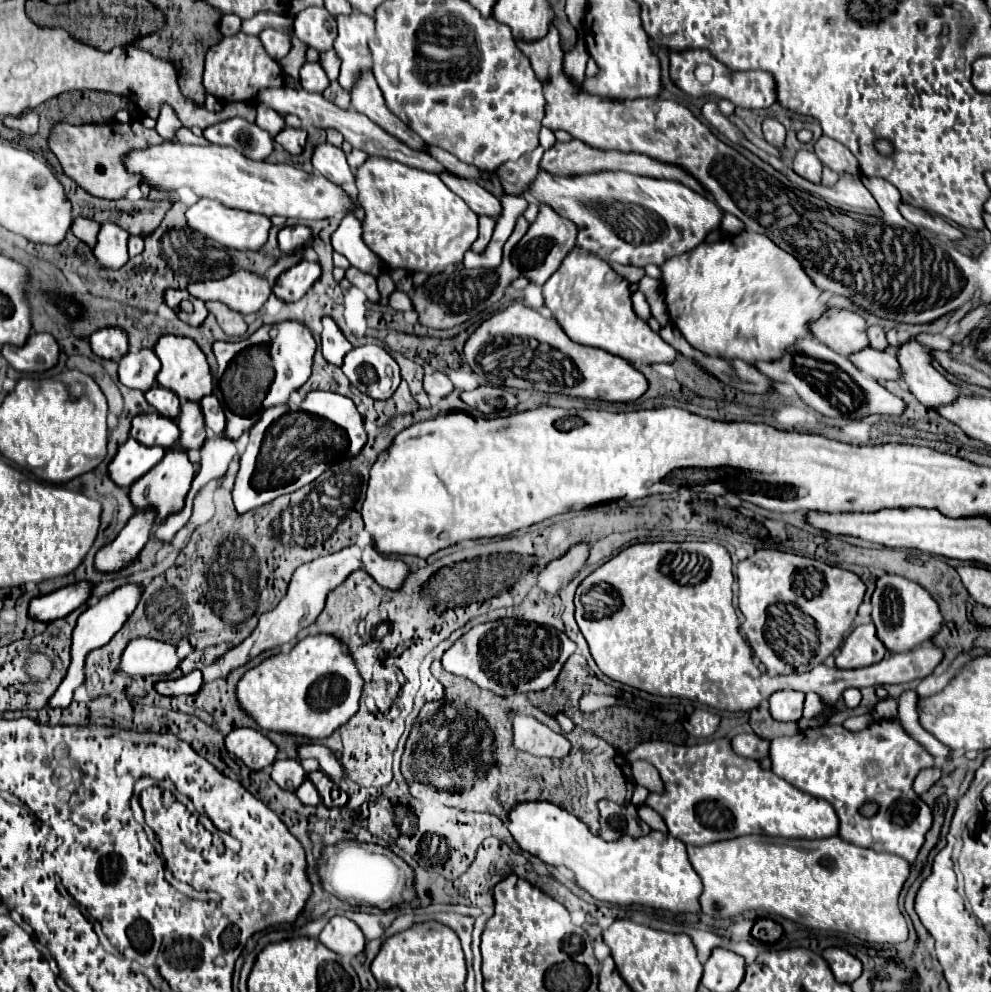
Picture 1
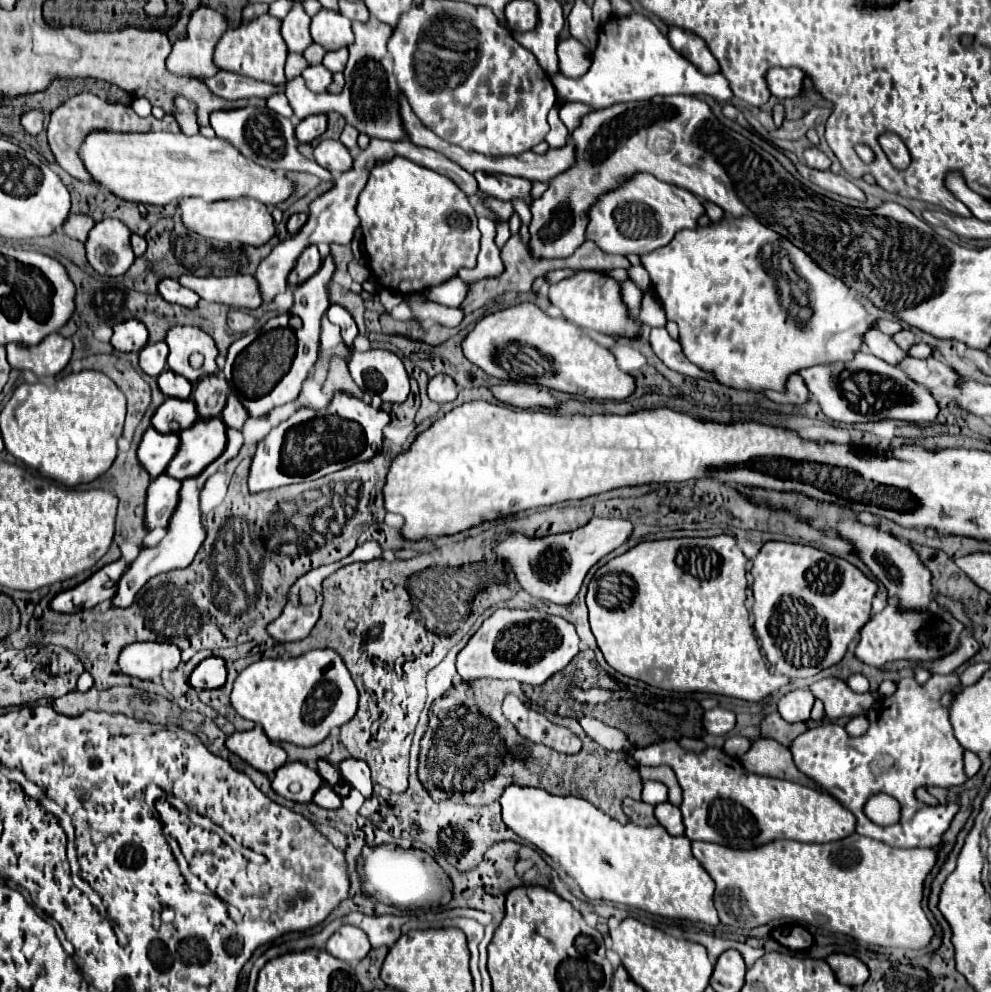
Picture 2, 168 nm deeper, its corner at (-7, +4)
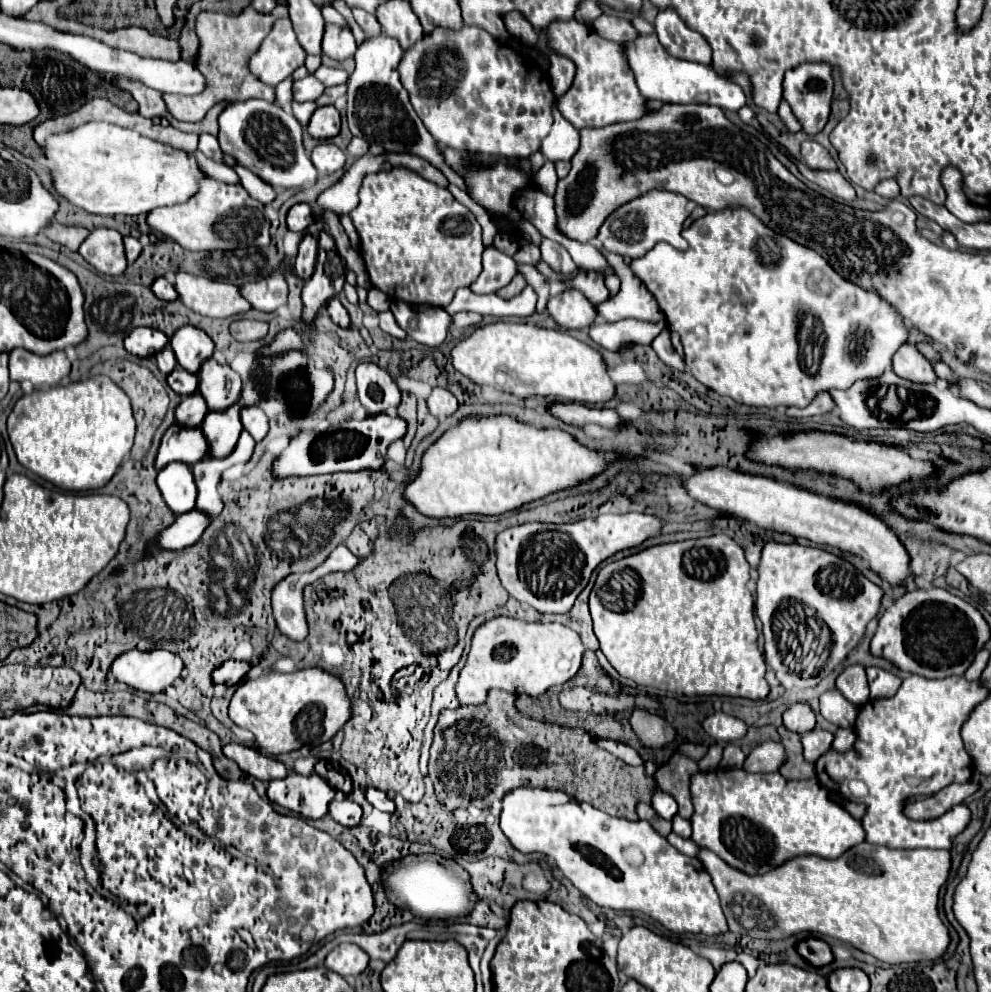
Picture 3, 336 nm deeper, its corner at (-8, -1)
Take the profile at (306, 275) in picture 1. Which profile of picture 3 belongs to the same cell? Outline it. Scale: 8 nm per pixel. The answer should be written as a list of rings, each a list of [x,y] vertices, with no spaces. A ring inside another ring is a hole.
[[[304,233],[302,241],[300,241],[300,249],[294,261],[294,273],[300,279],[310,279],[314,273],[314,265],[316,265],[316,257],[318,257],[318,243],[316,237],[310,233]]]

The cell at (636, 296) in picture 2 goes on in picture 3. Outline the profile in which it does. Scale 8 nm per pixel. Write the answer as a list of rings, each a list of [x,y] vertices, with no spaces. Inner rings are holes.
[[[578,269],[578,273],[564,281],[562,283],[562,291],[568,291],[568,289],[576,289],[576,291],[582,291],[586,295],[586,299],[590,299],[590,303],[602,303],[602,301],[608,301],[610,293],[604,285],[604,277],[600,273],[594,273],[594,271],[588,271],[588,269]]]

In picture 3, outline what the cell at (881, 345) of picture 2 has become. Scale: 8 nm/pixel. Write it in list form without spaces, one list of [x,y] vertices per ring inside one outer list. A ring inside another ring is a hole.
[[[910,343],[900,347],[900,351],[894,355],[892,369],[898,377],[914,381],[914,383],[936,383],[938,381],[932,369],[932,363]]]

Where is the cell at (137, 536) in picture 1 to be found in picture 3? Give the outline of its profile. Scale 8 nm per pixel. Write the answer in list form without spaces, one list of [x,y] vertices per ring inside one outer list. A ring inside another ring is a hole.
[[[170,463],[170,467],[162,467],[158,473],[158,487],[166,505],[174,513],[180,515],[194,509],[196,487],[192,471],[186,463]]]

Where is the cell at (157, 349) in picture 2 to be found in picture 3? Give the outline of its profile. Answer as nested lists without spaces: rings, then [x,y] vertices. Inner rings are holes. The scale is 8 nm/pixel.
[[[166,347],[164,351],[160,351],[160,353],[156,355],[156,361],[158,361],[158,367],[160,367],[160,371],[162,371],[164,375],[168,375],[170,371],[174,371],[174,367],[178,365],[172,347]]]

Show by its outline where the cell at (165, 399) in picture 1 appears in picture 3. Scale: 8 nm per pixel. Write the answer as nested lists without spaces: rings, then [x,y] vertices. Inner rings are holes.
[[[176,367],[166,379],[168,379],[168,385],[182,397],[192,395],[198,387],[198,375],[190,375],[188,371],[182,371],[182,367]]]

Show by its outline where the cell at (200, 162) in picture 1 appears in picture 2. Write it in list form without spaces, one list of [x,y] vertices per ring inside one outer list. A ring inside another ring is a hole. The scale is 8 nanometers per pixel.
[[[93,132],[81,146],[81,158],[97,184],[123,200],[143,204],[175,204],[185,196],[199,196],[205,202],[253,198],[273,208],[295,192],[295,182],[281,170],[257,166],[229,142],[201,134]]]

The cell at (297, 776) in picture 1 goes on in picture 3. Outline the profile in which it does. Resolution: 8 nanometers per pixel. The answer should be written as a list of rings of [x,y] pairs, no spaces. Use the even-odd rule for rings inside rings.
[[[288,775],[286,779],[270,781],[268,799],[288,811],[300,813],[308,819],[322,819],[328,815],[328,805],[336,789],[330,787],[320,775]]]

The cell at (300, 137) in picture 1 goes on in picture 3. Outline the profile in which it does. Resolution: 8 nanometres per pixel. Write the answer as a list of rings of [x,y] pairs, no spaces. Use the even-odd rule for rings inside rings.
[[[326,105],[326,107],[318,107],[308,123],[308,131],[312,137],[316,139],[330,139],[336,137],[340,133],[340,113],[334,105]]]

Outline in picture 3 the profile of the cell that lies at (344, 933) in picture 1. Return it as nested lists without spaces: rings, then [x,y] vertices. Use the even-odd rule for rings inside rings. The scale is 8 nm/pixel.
[[[354,943],[338,945],[328,957],[326,967],[338,975],[360,975],[368,967],[368,955]]]

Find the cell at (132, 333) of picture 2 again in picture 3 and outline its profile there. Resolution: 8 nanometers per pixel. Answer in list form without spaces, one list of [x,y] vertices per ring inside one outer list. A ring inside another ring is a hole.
[[[136,327],[124,339],[126,351],[136,357],[152,357],[158,351],[162,351],[168,343],[170,343],[170,339],[166,335],[162,335],[162,331],[152,329],[152,327]]]

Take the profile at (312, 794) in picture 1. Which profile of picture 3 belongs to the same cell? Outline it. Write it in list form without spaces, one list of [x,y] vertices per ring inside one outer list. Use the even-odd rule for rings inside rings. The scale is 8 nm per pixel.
[[[350,799],[346,801],[332,801],[330,805],[330,815],[334,821],[338,821],[344,827],[356,827],[362,817],[362,807]]]

